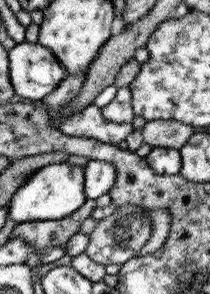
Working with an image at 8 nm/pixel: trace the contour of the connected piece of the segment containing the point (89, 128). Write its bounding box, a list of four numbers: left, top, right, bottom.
[60,104,144,153]

